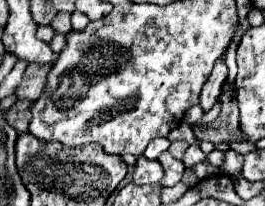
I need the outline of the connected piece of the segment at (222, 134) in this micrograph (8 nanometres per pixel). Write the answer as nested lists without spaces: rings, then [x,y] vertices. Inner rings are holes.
[[[225,81],[223,87],[227,87],[227,97],[223,97],[223,105],[221,105],[219,117],[217,117],[213,123],[207,123],[207,125],[193,125],[193,133],[195,133],[195,137],[197,137],[199,141],[231,143],[231,141],[243,139],[243,133],[241,133],[241,129],[239,129],[239,109],[237,109],[237,101],[235,101],[235,97],[233,97],[235,91],[227,85],[227,81]]]

